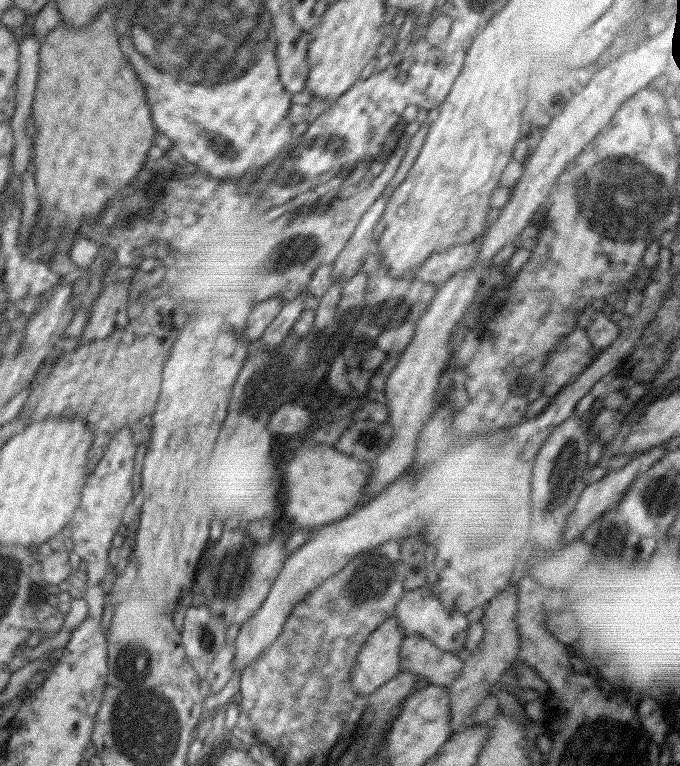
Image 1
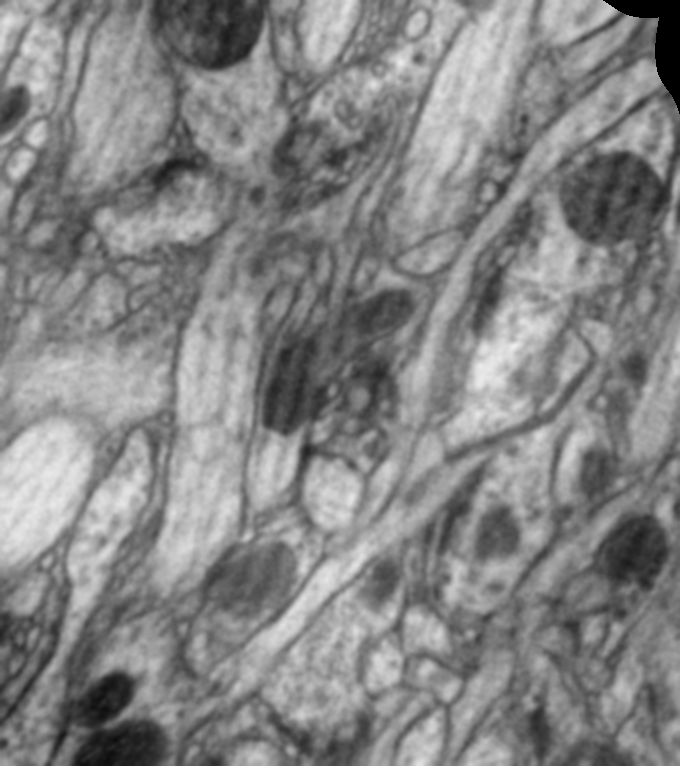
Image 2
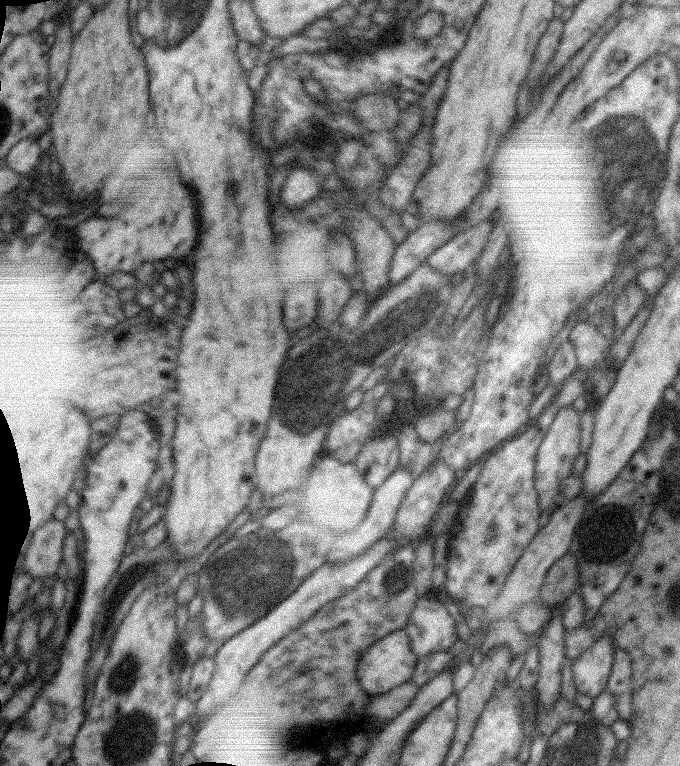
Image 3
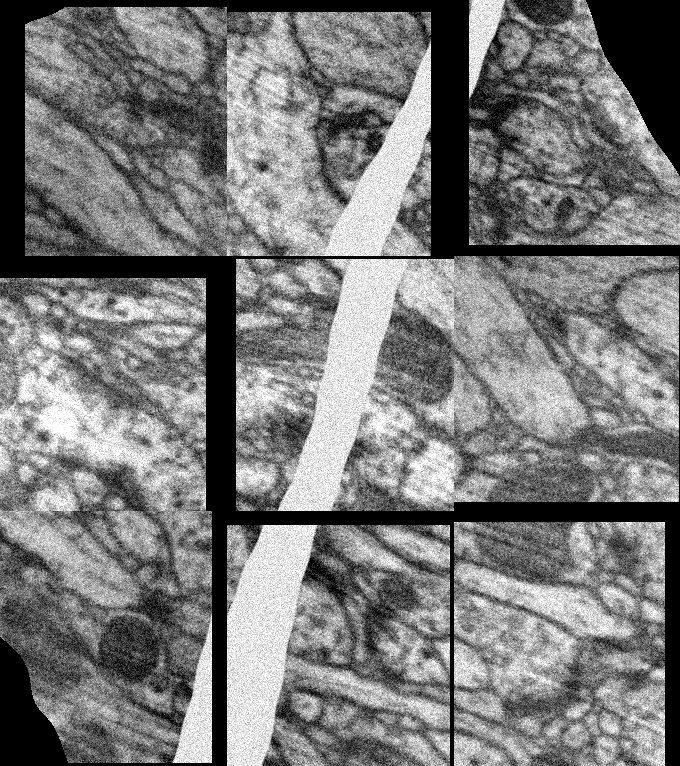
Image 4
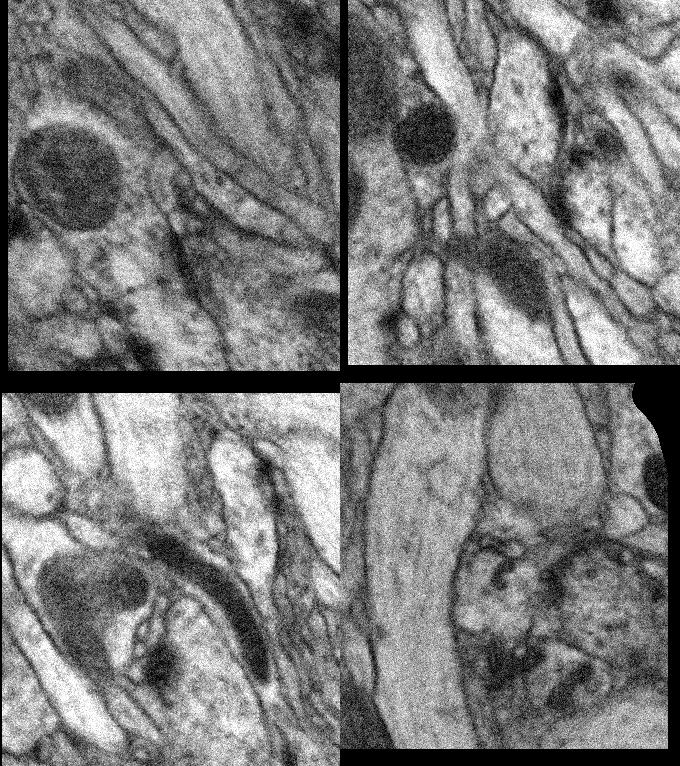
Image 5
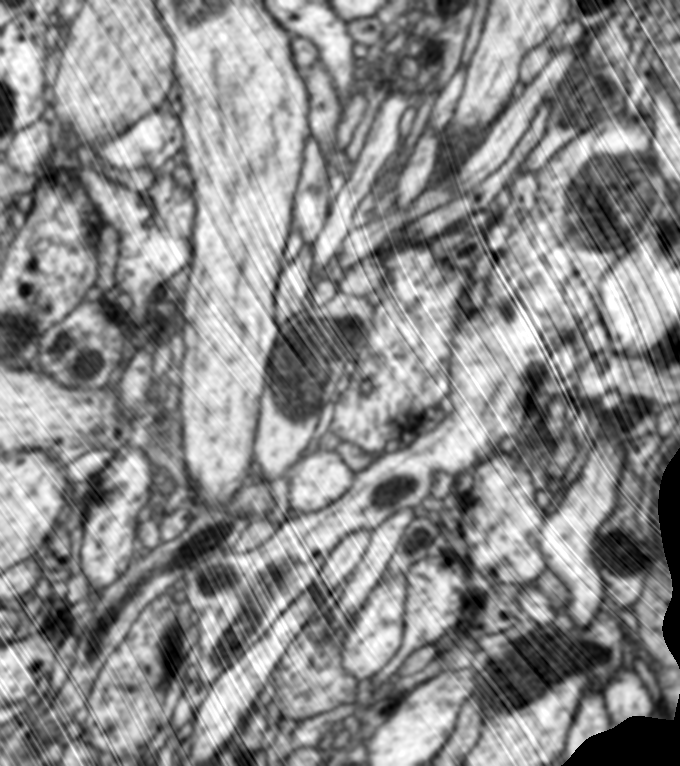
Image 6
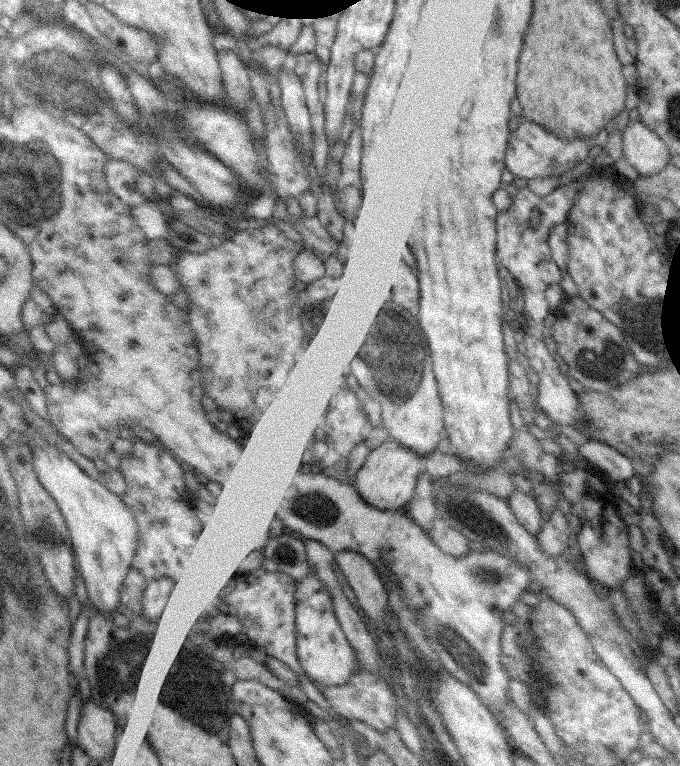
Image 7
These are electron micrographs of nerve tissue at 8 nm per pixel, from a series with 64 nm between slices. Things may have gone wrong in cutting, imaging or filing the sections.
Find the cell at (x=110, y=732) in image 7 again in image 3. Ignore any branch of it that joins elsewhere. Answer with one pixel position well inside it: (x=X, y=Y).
(x=591, y=674)

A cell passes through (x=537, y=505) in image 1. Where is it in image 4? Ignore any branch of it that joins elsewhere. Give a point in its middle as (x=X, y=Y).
(x=143, y=537)

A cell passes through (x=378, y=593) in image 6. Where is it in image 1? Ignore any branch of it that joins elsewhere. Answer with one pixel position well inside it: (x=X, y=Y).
(x=378, y=664)

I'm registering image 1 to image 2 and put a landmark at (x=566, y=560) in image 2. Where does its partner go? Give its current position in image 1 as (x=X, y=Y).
(x=550, y=548)

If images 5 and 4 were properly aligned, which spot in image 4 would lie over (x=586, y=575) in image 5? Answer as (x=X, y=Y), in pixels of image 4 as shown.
(x=512, y=114)

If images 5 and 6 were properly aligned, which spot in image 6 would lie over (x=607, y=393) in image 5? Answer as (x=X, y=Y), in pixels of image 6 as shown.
(x=43, y=25)

